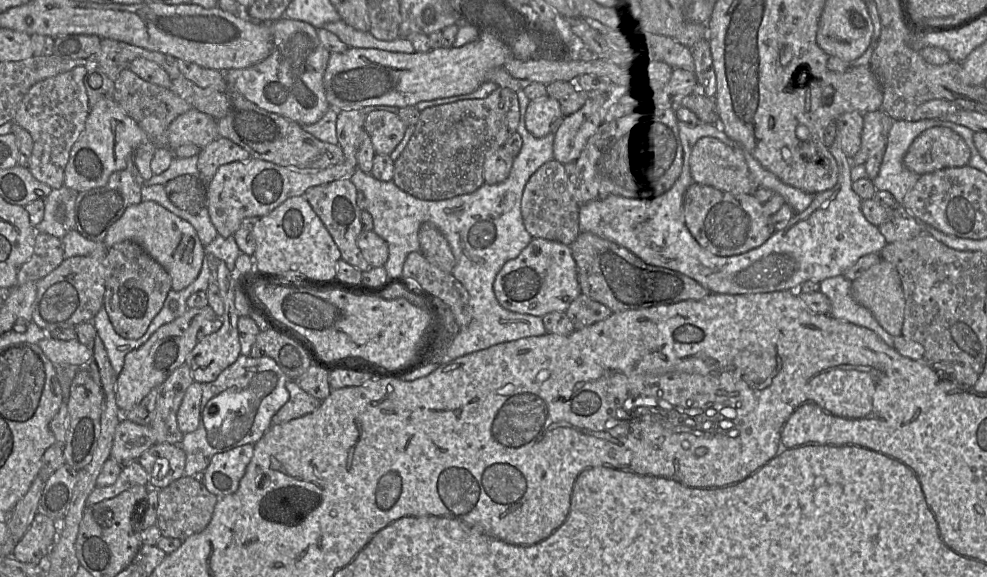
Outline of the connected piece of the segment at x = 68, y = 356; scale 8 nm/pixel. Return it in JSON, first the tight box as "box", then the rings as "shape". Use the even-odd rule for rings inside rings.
{"box":[39,336,91,366],"shape":[[[46,336],[39,347],[54,365],[86,366],[91,358],[90,347],[81,344],[77,339],[69,341],[55,340]]]}

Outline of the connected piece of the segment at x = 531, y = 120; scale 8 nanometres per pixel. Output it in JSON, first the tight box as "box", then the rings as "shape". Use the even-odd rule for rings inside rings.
{"box":[524,96,564,138],"shape":[[[547,96],[529,102],[524,120],[527,130],[534,137],[542,138],[555,133],[564,117],[559,102]]]}

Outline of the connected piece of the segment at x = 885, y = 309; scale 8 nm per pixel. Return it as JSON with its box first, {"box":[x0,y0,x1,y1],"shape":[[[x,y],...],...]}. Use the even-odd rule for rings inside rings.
{"box":[851,258,905,336],"shape":[[[881,258],[880,261],[868,268],[860,277],[852,281],[851,294],[858,304],[872,313],[880,326],[891,336],[902,335],[905,299],[900,276],[892,263]]]}

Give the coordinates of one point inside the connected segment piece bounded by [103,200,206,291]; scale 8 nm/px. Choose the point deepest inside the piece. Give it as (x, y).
(172, 242)

